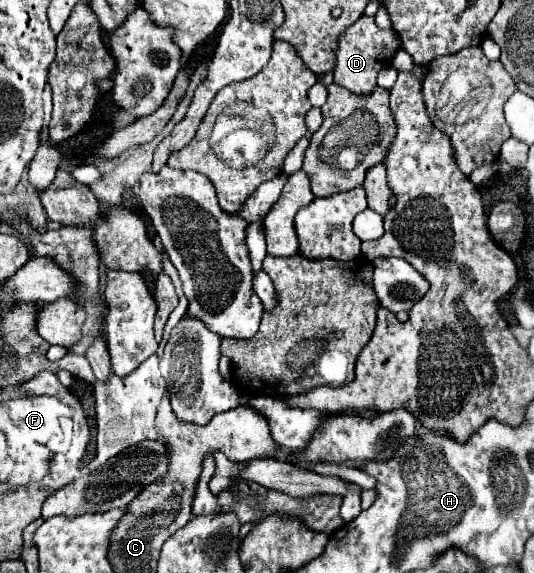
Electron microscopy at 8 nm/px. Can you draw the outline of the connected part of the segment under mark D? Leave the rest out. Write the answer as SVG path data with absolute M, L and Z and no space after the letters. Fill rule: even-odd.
M360 17L354 25L350 25L344 35L338 41L336 51L336 67L334 67L334 83L350 89L358 95L368 95L376 87L376 75L378 69L388 67L392 61L392 55L398 51L400 39L394 31L378 29L374 23L374 17Z

